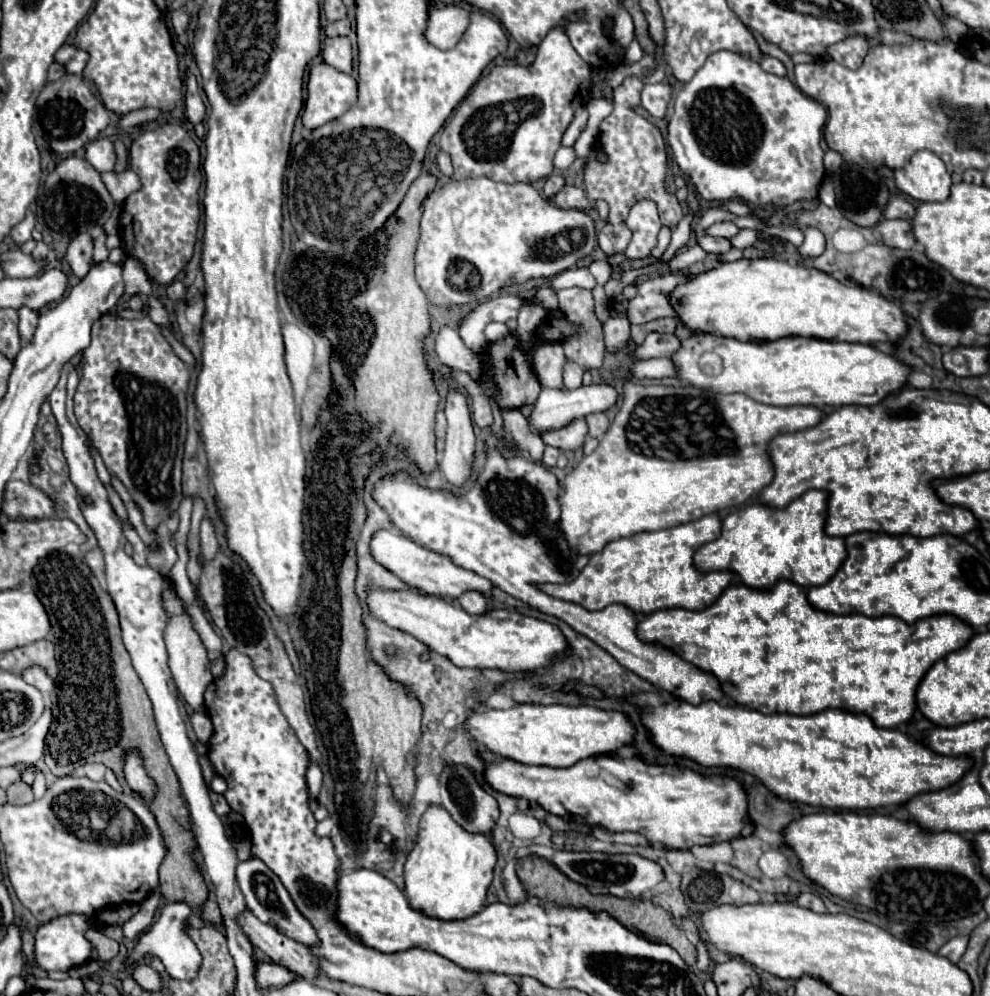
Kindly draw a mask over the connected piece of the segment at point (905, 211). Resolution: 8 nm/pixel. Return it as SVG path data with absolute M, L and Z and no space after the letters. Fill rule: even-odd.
M891 199L885 207L885 219L907 219L911 221L915 215L915 205L907 199Z

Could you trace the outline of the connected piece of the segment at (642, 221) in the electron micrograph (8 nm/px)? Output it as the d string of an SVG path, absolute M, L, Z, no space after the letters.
M639 201L633 205L629 215L633 219L633 239L625 249L625 257L645 259L655 247L657 233L661 229L657 207L653 201Z

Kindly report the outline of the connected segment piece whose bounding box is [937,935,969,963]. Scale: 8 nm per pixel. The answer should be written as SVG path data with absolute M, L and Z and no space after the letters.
M957 935L957 937L949 939L937 953L943 955L943 957L949 957L953 963L957 963L961 959L961 955L965 953L965 949L967 949L967 941L969 941L967 935Z

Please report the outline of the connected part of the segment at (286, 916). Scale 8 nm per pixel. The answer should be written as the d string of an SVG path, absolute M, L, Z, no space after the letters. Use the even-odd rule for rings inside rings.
M251 857L247 861L237 863L237 883L241 893L245 895L245 903L247 909L253 911L253 915L257 915L257 919L261 919L263 923L269 923L273 927L277 927L277 931L281 931L283 935L297 939L303 945L317 945L319 939L315 935L315 929L311 927L311 923L297 911L297 907L293 905L287 889L283 887L283 883L279 881L279 877L257 857Z

